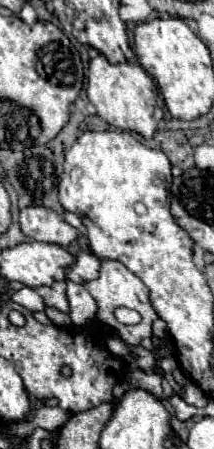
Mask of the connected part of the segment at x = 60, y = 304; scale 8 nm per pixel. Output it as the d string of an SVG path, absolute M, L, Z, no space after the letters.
M57 281L51 287L39 287L35 291L43 297L45 305L55 307L55 309L65 311L65 313L69 311L69 303L67 303L67 297L65 297L65 281Z

